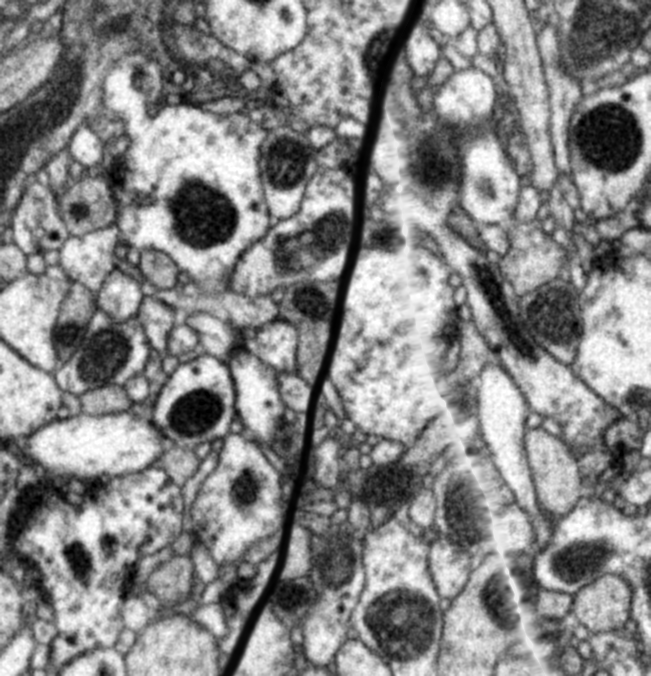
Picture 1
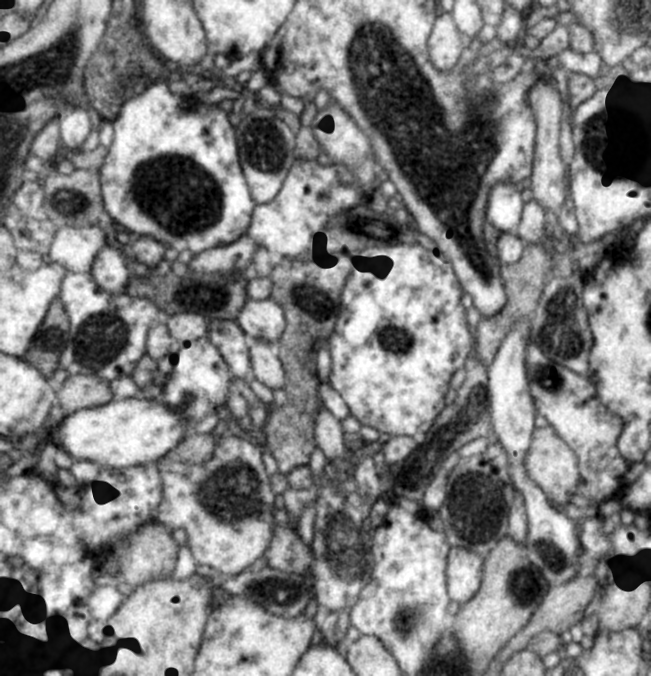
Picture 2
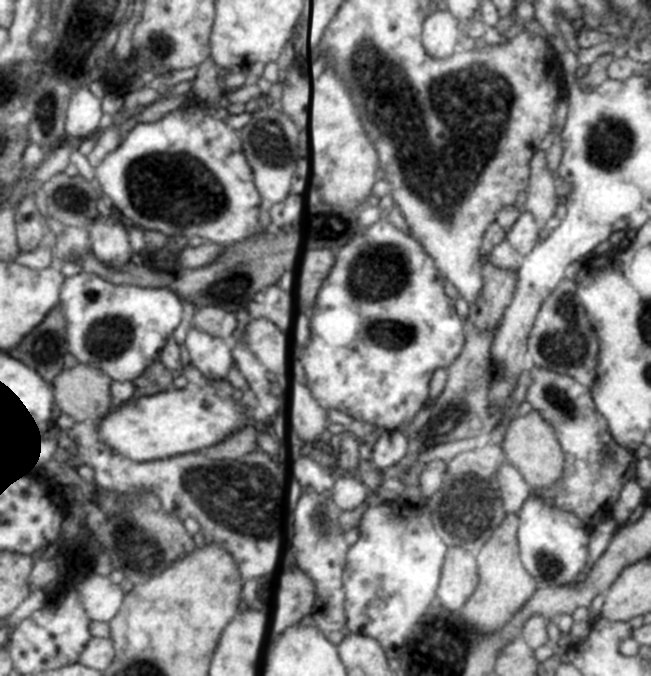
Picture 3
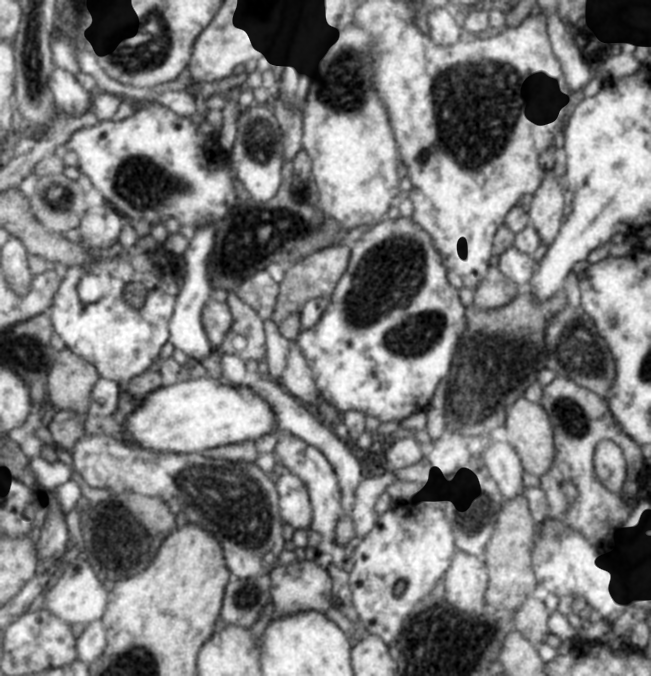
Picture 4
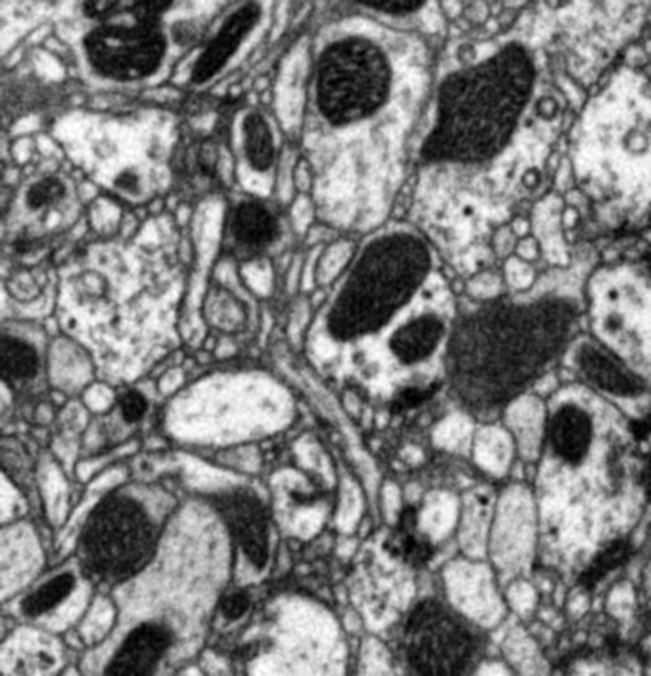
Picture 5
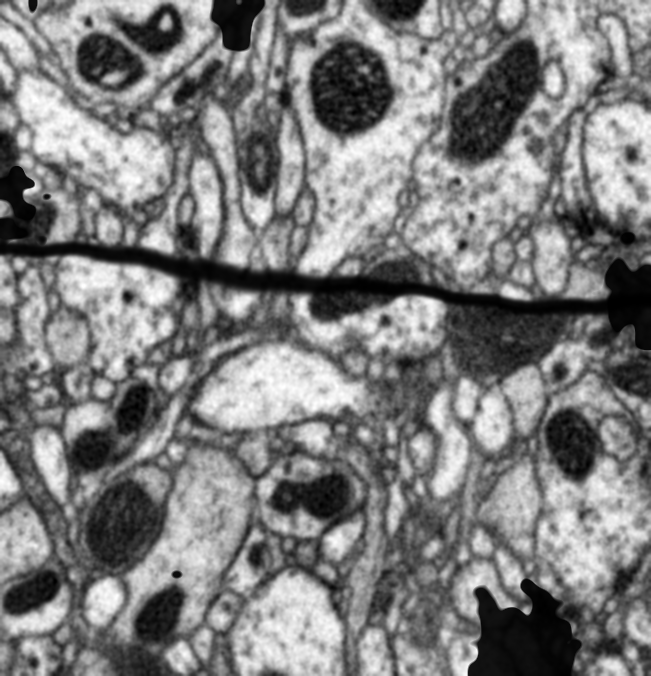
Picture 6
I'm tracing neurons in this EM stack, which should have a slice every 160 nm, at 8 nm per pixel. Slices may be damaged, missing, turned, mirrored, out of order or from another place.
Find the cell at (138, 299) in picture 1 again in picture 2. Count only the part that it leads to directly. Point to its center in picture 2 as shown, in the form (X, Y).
(110, 269)

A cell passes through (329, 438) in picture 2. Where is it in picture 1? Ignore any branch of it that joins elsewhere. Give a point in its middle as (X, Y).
(328, 462)

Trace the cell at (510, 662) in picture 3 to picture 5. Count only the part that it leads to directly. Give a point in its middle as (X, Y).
(521, 651)

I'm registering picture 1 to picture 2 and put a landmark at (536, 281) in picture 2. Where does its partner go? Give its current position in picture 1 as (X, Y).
(528, 274)

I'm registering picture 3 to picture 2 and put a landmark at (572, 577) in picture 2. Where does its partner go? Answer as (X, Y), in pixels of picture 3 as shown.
(568, 577)

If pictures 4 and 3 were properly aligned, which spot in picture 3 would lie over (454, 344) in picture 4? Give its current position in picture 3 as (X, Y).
(444, 343)

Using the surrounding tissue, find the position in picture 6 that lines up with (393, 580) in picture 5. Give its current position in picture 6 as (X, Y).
(393, 571)

